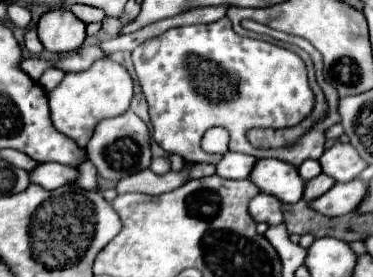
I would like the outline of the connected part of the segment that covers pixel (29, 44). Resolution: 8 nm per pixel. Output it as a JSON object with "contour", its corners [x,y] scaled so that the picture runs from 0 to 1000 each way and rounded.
{"contour":[[[94,105],[75,108],[64,134],[64,162],[86,199],[102,199],[118,177]]]}

